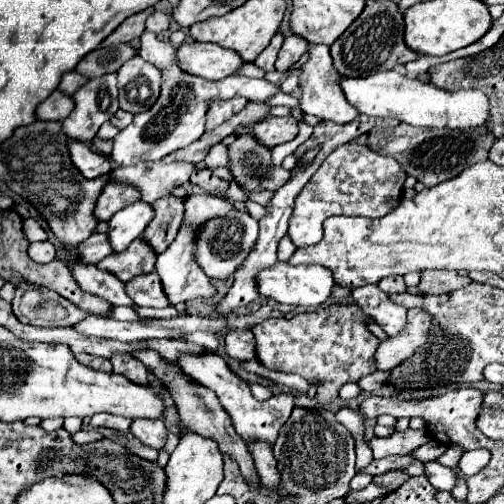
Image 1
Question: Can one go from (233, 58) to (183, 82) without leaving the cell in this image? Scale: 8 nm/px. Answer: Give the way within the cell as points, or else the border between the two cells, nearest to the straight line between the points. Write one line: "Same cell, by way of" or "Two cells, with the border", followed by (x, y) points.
Two cells, with the border (177, 47), (176, 66), (182, 72), (190, 73), (192, 76), (203, 77), (204, 80), (213, 81), (220, 81), (237, 73)

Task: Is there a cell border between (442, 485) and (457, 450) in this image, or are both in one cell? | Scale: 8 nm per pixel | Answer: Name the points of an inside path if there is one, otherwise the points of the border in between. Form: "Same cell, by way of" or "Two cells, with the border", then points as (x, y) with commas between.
Two cells, with the border (437, 460), (438, 462), (441, 462), (444, 465), (444, 467), (450, 467), (451, 469), (454, 469)

